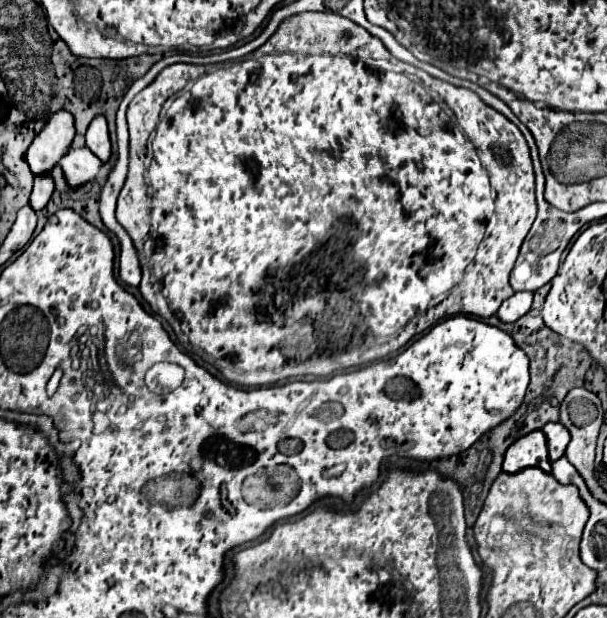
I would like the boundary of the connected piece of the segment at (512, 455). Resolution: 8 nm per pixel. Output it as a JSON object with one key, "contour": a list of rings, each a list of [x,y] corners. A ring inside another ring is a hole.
{"contour":[[[532,430],[520,440],[516,440],[504,456],[504,472],[516,472],[524,466],[538,466],[546,472],[550,472],[550,460],[548,460],[548,446],[546,436],[542,430]]]}

